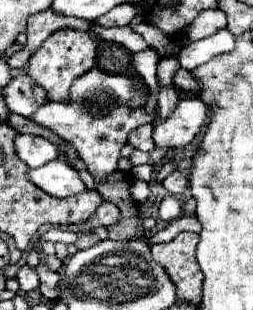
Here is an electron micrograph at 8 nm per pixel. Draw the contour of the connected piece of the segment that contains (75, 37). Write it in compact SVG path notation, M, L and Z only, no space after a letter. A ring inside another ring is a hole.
M63 28L53 32L43 42L43 46L31 56L27 76L31 76L31 80L37 86L43 86L49 102L69 102L69 86L75 82L75 78L79 78L81 74L89 72L95 66L95 58L97 58L97 44L87 32Z

